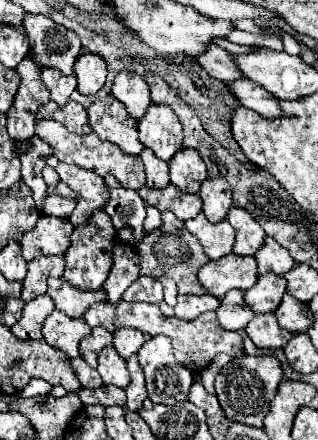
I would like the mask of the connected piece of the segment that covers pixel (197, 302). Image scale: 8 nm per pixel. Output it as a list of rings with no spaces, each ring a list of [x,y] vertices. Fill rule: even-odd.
[[[178,295],[178,305],[174,307],[174,313],[178,319],[196,319],[198,315],[206,313],[206,311],[216,311],[218,307],[218,299],[214,295]]]

